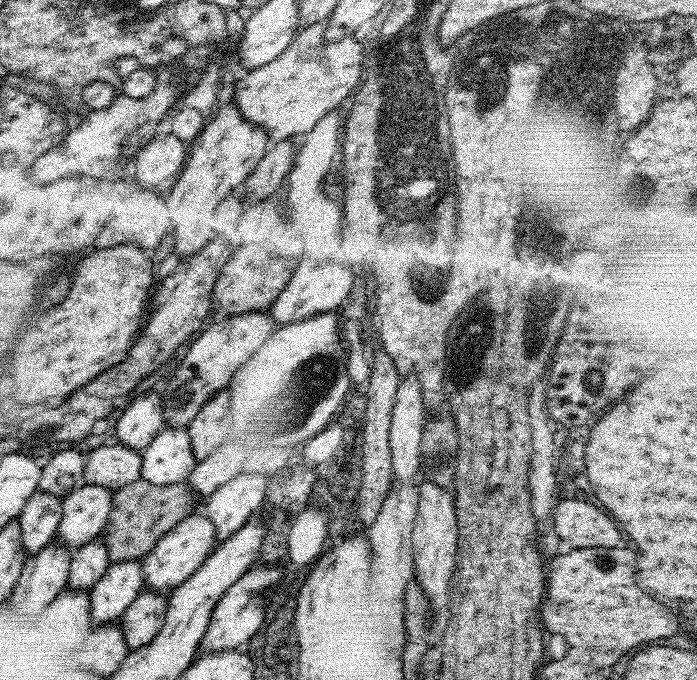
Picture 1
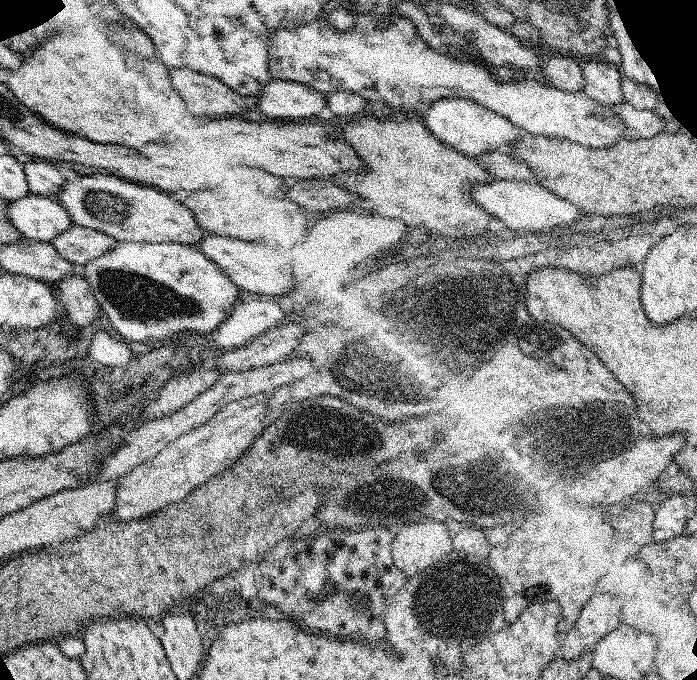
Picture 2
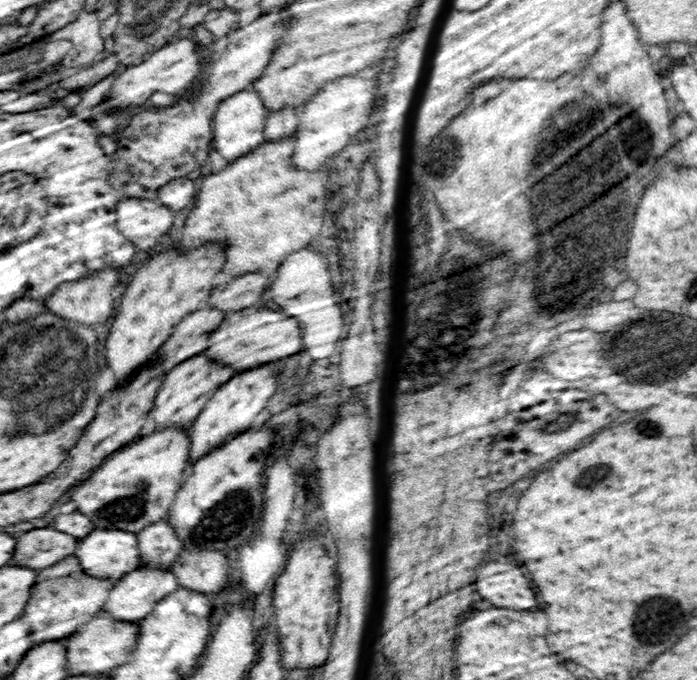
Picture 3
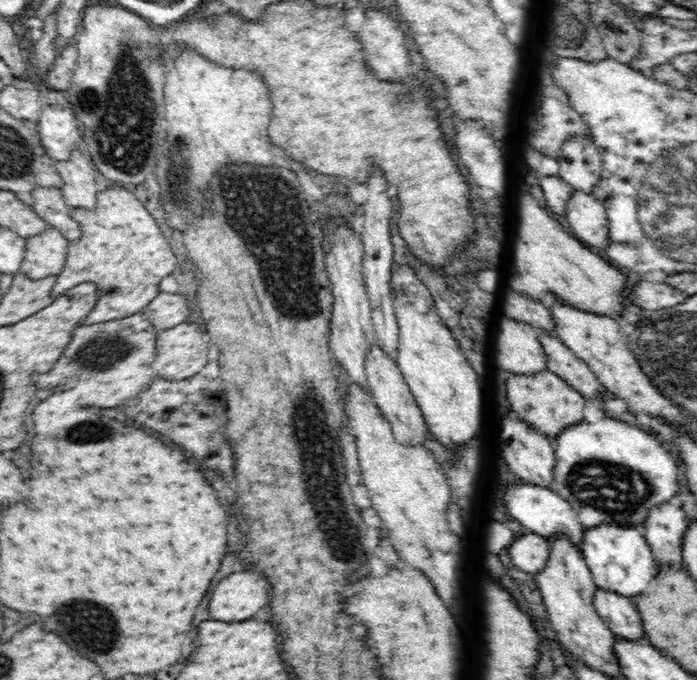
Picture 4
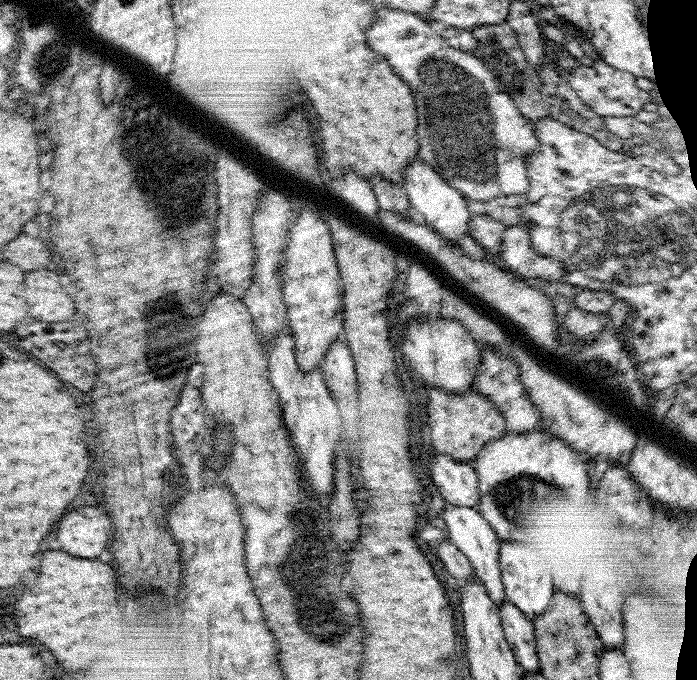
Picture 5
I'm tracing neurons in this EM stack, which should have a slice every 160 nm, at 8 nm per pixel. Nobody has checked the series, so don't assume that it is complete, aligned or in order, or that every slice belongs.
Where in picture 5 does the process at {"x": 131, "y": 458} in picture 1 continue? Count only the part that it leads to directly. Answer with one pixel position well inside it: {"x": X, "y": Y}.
{"x": 597, "y": 592}

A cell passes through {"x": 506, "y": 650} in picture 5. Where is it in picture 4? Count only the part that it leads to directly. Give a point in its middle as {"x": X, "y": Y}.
{"x": 566, "y": 584}

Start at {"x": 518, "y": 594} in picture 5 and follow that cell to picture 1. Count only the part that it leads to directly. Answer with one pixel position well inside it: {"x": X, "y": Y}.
{"x": 170, "y": 459}

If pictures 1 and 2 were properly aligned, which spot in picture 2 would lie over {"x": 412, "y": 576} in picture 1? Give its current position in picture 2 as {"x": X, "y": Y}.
{"x": 62, "y": 504}

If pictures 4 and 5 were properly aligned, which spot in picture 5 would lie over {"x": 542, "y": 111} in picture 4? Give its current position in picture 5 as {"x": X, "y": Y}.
{"x": 471, "y": 141}

